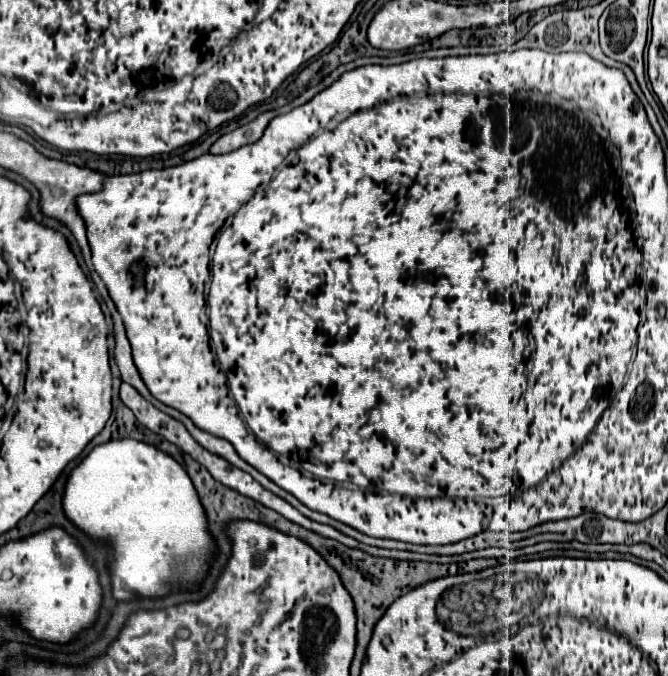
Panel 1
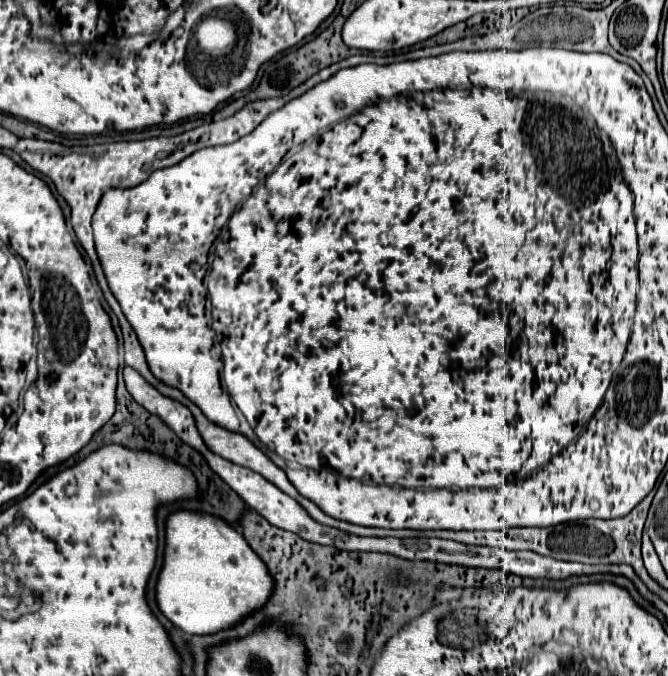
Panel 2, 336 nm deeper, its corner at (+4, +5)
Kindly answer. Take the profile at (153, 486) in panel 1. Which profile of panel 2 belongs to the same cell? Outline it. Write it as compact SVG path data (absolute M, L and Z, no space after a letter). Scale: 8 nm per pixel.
M174 511L166 517L164 563L156 581L156 605L162 615L190 635L216 633L262 607L272 593L264 561L228 521L200 511Z

